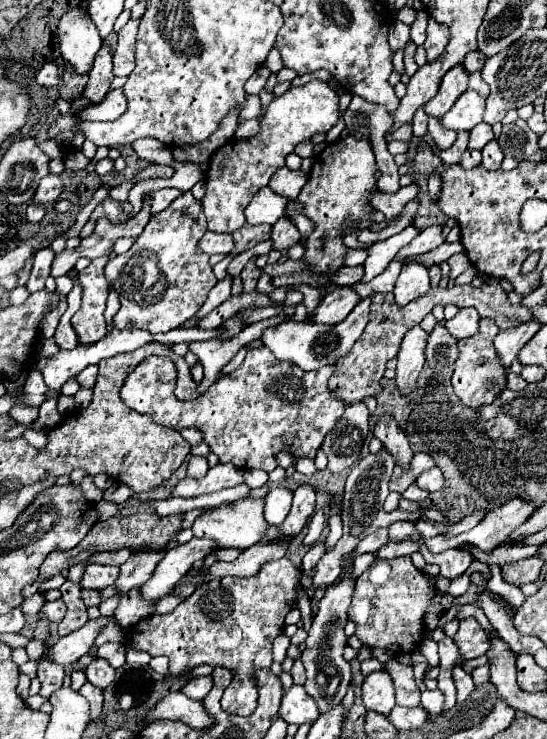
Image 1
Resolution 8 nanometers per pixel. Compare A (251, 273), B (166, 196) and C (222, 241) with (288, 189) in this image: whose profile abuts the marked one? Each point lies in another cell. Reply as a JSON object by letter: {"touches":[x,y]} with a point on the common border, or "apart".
{"A":"apart","B":"apart","C":"apart"}

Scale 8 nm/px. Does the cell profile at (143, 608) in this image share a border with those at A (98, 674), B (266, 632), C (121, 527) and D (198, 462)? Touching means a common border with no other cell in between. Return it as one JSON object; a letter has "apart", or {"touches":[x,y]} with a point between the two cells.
{"A":"apart","B":{"touches":[139,620]},"C":"apart","D":"apart"}

